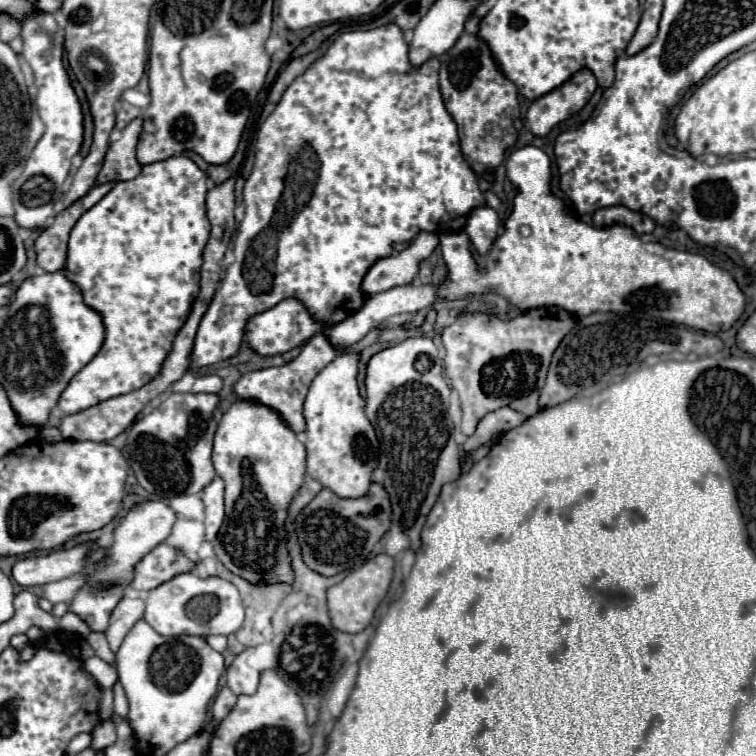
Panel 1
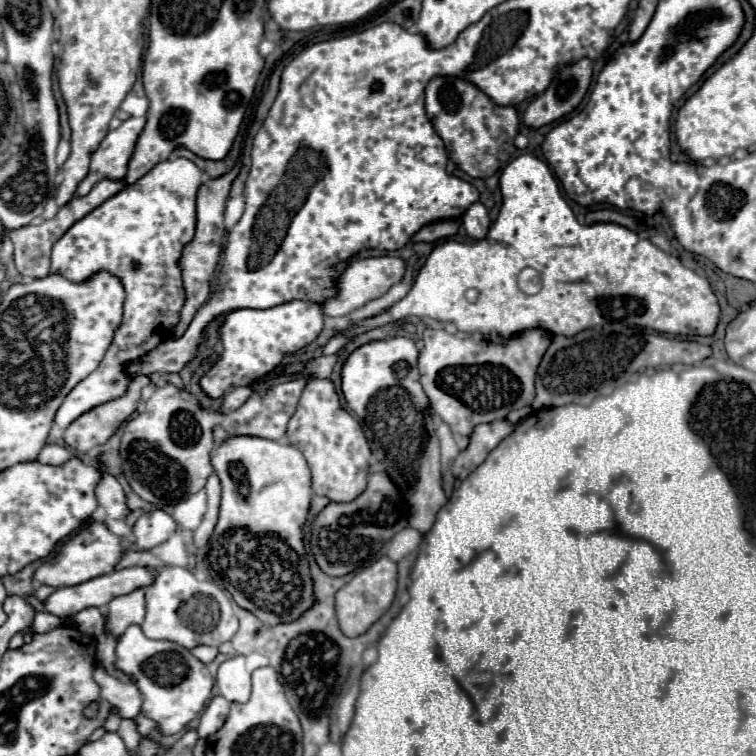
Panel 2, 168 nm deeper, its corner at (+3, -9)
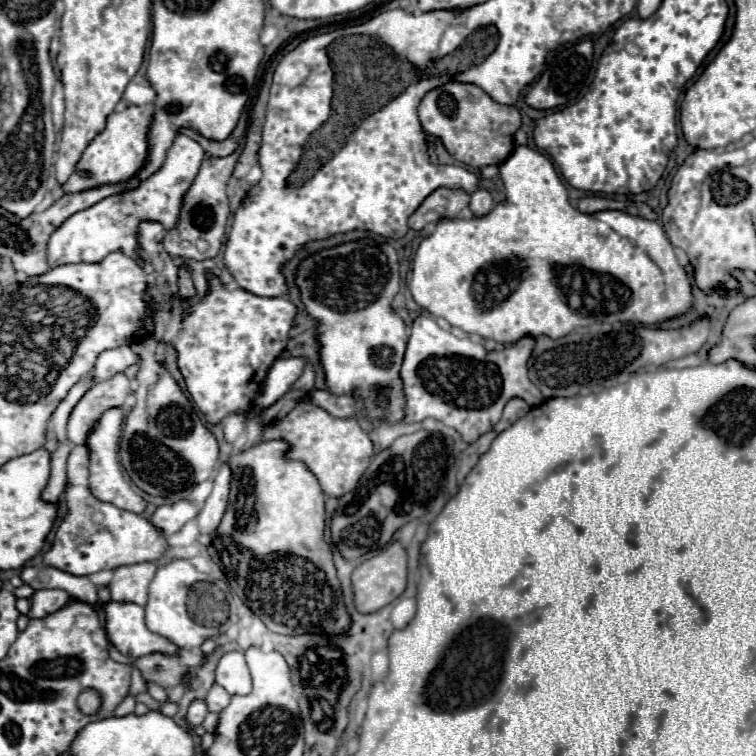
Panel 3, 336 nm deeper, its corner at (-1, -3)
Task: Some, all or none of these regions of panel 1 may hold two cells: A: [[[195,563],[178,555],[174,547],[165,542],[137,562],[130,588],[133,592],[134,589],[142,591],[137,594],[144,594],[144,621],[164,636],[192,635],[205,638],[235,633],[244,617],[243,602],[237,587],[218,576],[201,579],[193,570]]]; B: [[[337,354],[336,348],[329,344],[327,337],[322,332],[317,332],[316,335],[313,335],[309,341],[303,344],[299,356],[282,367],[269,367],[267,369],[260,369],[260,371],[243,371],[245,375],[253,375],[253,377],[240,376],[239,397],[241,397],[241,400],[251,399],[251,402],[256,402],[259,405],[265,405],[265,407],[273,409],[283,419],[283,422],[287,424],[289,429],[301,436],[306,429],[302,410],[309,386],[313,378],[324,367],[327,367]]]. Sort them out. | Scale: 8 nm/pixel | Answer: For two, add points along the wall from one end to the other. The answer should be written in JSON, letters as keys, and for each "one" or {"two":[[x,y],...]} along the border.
{"A":{"two":[[192,570],[178,572],[170,579],[150,588],[144,594]]},"B":"one"}

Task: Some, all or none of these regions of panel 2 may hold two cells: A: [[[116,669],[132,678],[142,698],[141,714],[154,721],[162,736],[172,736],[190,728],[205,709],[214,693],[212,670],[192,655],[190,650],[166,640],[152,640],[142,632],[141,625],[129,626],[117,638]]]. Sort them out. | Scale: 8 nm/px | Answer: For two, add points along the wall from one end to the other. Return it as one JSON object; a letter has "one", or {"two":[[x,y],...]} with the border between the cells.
{"A":"one"}

